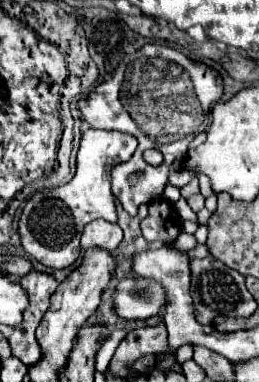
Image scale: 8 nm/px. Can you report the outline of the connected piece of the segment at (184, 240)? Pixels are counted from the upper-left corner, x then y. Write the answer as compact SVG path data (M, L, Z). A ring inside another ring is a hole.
M180 233L180 235L178 235L178 239L176 239L176 241L172 241L170 245L172 245L172 247L176 247L176 249L180 249L180 251L190 251L190 249L194 249L194 247L198 245L198 241L196 241L196 237L194 237L194 235Z

